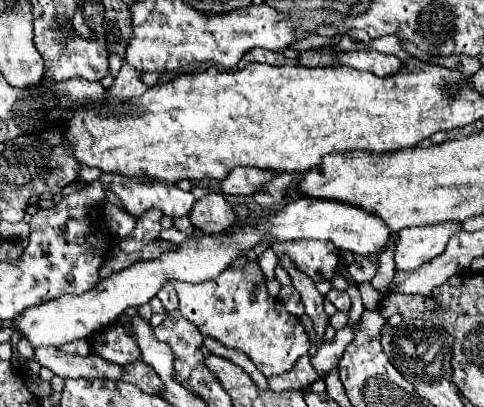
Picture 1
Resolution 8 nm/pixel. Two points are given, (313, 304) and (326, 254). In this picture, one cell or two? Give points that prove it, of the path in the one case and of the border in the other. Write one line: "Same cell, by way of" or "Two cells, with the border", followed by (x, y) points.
Two cells, with the border (281, 261), (283, 259), (290, 260), (291, 267), (296, 268), (298, 272), (304, 273), (307, 277), (310, 277), (310, 280), (313, 280), (316, 283)

